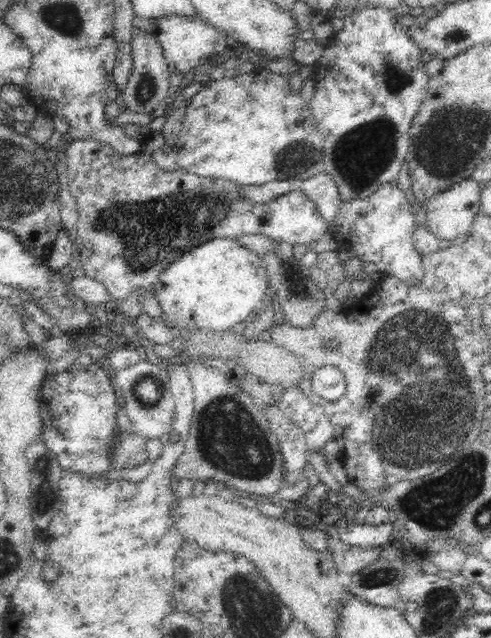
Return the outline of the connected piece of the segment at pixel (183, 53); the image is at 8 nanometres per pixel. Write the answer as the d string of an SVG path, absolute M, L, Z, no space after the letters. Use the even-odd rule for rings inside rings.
M197 17L136 18L135 23L141 30L157 37L167 61L173 62L177 71L186 76L192 74L201 65L202 61L208 60L214 55L213 50L222 34L217 28Z

